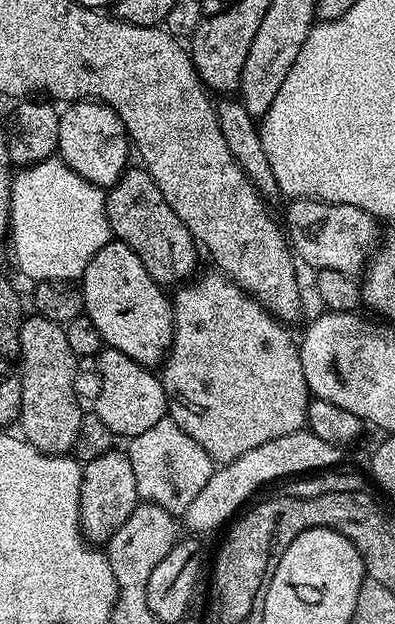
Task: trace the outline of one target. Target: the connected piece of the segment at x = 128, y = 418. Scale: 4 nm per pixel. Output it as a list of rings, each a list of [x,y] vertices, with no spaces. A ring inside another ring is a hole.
[[[108,346],[102,347],[97,353],[95,363],[97,380],[101,383],[97,388],[97,416],[107,431],[125,436],[124,438],[132,438],[143,434],[143,430],[148,430],[150,426],[155,426],[155,422],[166,419],[165,388],[156,371]]]

